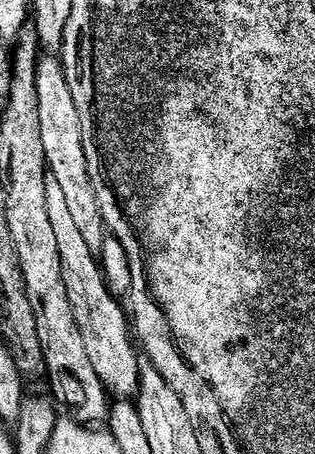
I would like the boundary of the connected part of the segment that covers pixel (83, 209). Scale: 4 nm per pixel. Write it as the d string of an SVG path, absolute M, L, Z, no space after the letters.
M49 53L37 61L37 93L39 95L39 134L43 137L43 153L48 174L59 181L61 192L67 200L67 206L79 234L83 241L95 253L100 252L101 242L107 237L107 228L99 201L95 197L95 189L87 173L87 159L83 153L86 135L82 133L79 125L79 109L73 96L70 76L61 68L61 63L56 59L56 54Z

